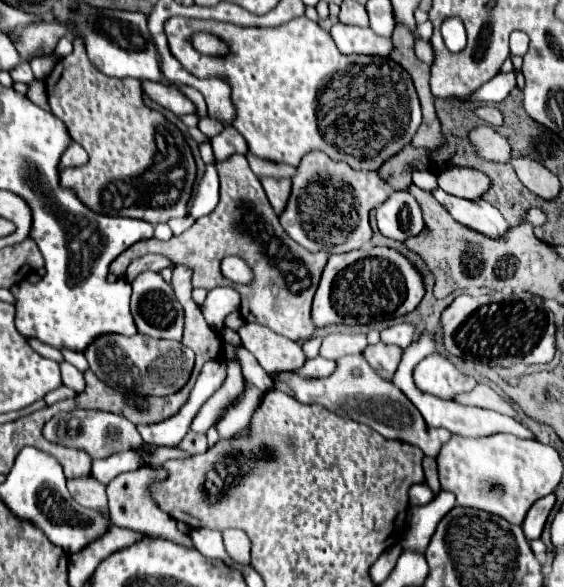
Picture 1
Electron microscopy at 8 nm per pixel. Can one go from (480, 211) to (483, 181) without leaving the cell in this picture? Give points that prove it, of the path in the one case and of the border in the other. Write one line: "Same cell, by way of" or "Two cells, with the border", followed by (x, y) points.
Two cells, with the border (438, 187), (453, 196), (466, 198), (467, 200), (477, 200), (482, 197)

